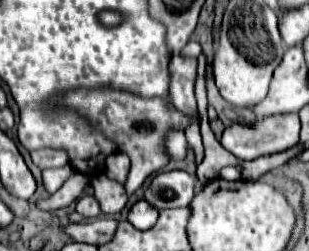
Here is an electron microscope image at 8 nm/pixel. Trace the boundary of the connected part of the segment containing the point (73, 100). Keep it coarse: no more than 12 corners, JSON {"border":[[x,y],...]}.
{"border":[[76,90],[78,108],[132,160],[132,196],[168,164],[162,140],[188,118],[160,98]]}

